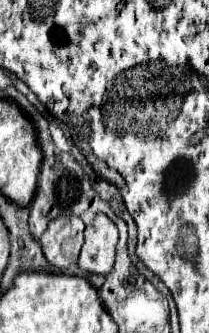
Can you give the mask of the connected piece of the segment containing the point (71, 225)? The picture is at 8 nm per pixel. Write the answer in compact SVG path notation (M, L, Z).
M76 215L54 219L40 237L40 245L46 259L58 269L66 269L70 263L78 261L82 243L84 223Z

